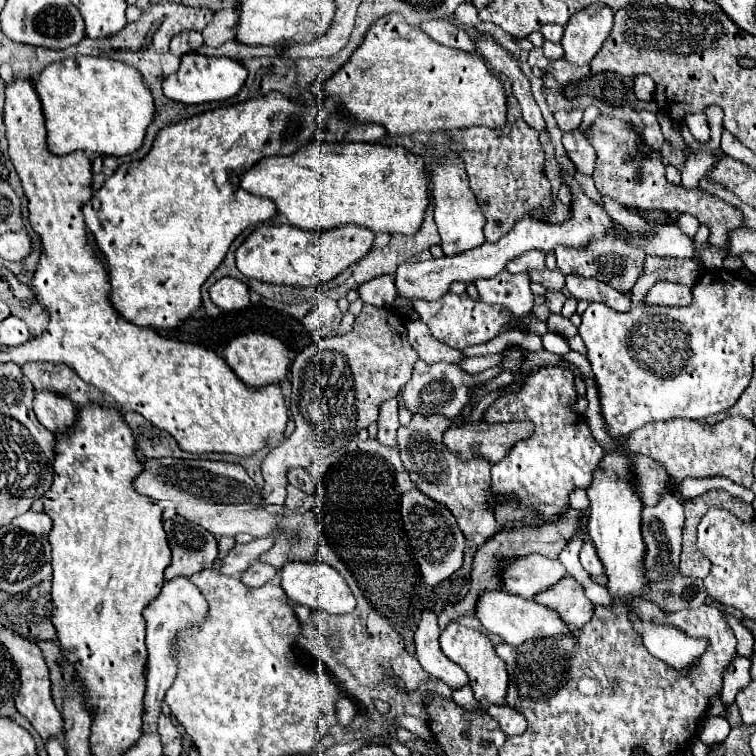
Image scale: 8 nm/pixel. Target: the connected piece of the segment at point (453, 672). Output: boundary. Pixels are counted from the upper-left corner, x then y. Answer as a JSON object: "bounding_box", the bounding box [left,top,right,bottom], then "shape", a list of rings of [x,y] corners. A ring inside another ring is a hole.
{"bounding_box":[417,610,469,690],"shape":[[[423,610],[421,622],[417,628],[417,660],[433,678],[445,682],[451,690],[459,690],[469,684],[469,678],[455,662],[451,662],[441,652],[439,634],[441,634],[441,628],[437,624],[435,612]]]}

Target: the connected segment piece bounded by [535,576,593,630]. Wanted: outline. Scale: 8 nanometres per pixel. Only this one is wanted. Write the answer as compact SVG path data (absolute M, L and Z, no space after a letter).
M563 576L561 582L553 584L553 588L539 592L535 600L555 610L561 616L561 620L569 624L571 630L585 626L593 618L593 604L585 596L581 584L571 576Z

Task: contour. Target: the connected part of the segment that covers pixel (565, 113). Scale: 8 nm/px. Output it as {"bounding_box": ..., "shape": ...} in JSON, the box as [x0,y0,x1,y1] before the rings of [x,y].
{"bounding_box":[553,110,581,132],"shape":[[[559,110],[553,116],[555,116],[555,122],[561,132],[577,130],[577,126],[581,122],[581,110]]]}

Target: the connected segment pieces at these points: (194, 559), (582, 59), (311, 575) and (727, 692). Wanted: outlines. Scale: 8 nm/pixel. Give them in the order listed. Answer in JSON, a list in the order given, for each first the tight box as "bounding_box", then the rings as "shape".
[{"bounding_box":[163,516,217,578],"shape":[[[181,516],[165,520],[163,526],[173,552],[169,568],[165,568],[165,578],[175,578],[175,576],[189,578],[195,572],[201,572],[205,562],[207,568],[213,568],[217,560],[217,538],[211,532],[207,532],[205,536],[205,528],[187,522]]]},{"bounding_box":[561,4,613,66],"shape":[[[593,4],[577,12],[565,26],[561,40],[563,58],[575,66],[589,64],[613,28],[613,10],[605,4]]]},{"bounding_box":[281,562,357,614],"shape":[[[287,562],[281,568],[281,588],[293,602],[325,614],[349,614],[357,604],[343,576],[323,562]]]},{"bounding_box":[721,656,751,708],"shape":[[[737,656],[729,670],[723,674],[723,690],[721,690],[721,702],[725,702],[725,708],[729,708],[741,688],[745,688],[751,682],[749,676],[751,658]]]}]

